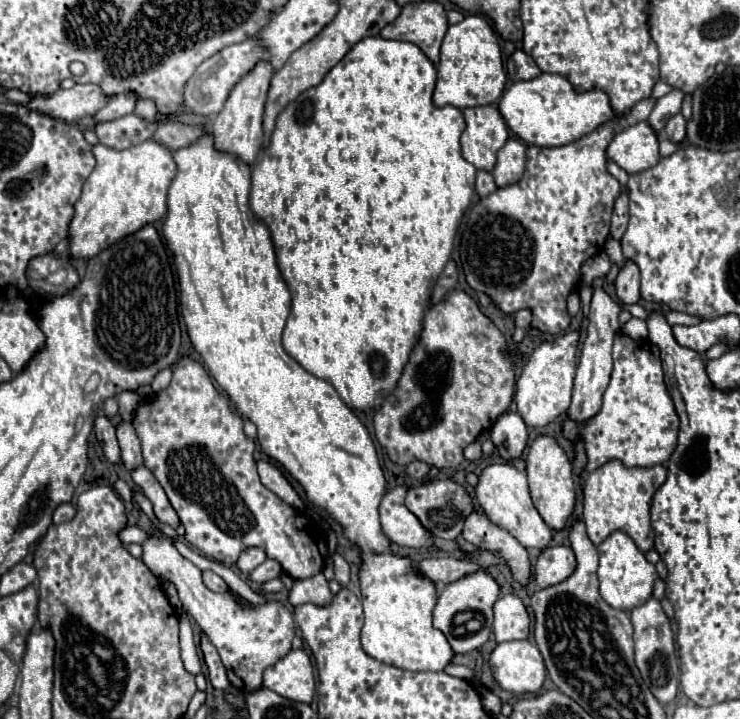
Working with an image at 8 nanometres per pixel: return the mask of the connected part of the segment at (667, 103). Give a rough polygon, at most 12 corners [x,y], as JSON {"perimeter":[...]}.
{"perimeter":[[679,89],[657,99],[647,123],[657,135],[671,115],[681,113]]}

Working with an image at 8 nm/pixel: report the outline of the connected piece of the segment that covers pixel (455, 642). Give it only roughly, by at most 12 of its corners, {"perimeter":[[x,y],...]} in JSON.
{"perimeter":[[485,573],[445,585],[433,609],[455,653],[491,635],[499,585]]}

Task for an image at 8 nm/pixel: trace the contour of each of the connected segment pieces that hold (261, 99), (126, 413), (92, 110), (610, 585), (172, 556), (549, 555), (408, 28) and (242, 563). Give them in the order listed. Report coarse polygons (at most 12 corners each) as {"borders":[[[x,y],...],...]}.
{"borders":[[[261,59],[231,89],[211,125],[217,149],[253,163],[271,63]],[[135,391],[117,395],[121,419],[131,421],[141,397]],[[75,85],[25,103],[53,119],[93,117],[109,97],[97,85]],[[623,531],[599,551],[599,591],[615,609],[643,605],[657,579]],[[159,531],[141,547],[157,579],[217,647],[231,685],[261,687],[291,649],[279,601],[241,609]],[[571,547],[541,551],[535,583],[545,589],[561,583],[575,569]],[[439,1],[405,5],[381,37],[415,43],[433,63],[449,27]],[[259,547],[245,549],[237,561],[241,573],[251,573],[267,559]]]}

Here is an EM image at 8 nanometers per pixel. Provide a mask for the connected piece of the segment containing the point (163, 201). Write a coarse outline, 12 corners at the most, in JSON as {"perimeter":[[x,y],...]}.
{"perimeter":[[95,145],[69,259],[167,213],[171,151]]}

